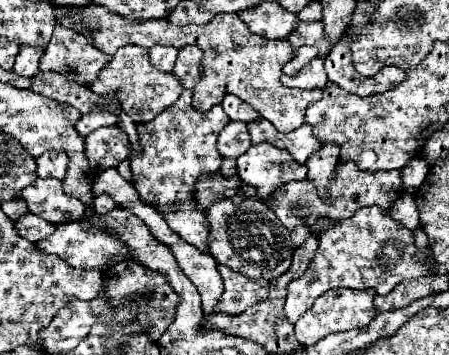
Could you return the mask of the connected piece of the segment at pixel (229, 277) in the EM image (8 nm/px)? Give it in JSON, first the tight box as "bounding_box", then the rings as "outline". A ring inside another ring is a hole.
{"bounding_box":[215,266,269,314],"outline":[[[219,266],[219,274],[223,278],[225,290],[221,300],[215,306],[215,312],[225,312],[225,314],[241,314],[249,306],[261,302],[267,298],[269,292],[269,282],[265,278],[247,278],[235,270],[229,270],[227,266]]]}

